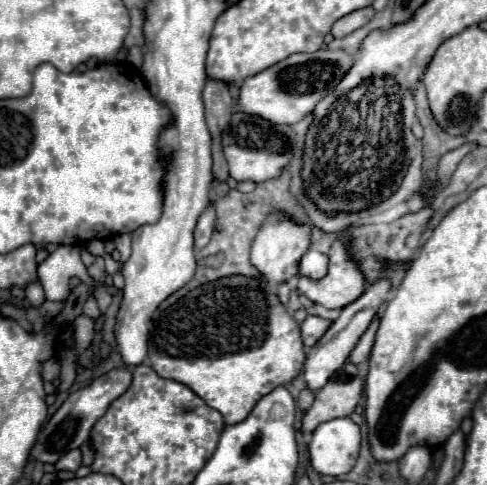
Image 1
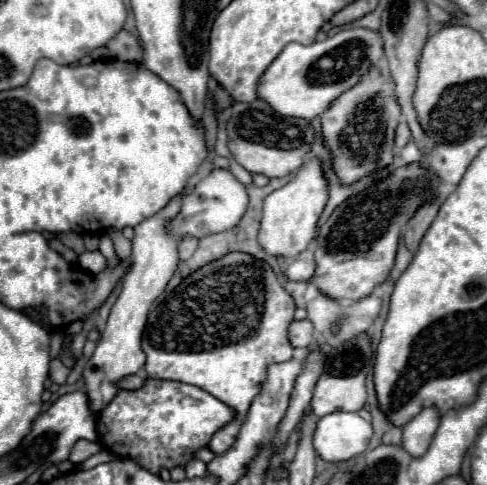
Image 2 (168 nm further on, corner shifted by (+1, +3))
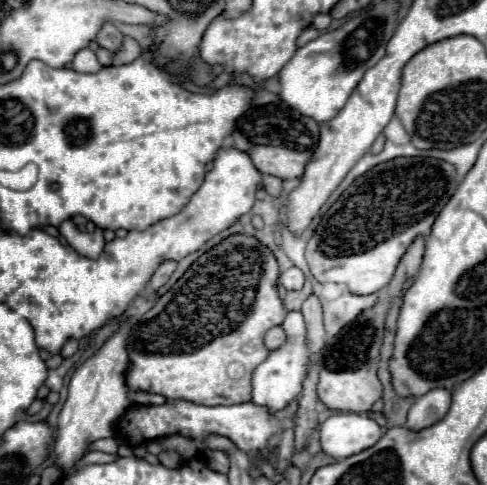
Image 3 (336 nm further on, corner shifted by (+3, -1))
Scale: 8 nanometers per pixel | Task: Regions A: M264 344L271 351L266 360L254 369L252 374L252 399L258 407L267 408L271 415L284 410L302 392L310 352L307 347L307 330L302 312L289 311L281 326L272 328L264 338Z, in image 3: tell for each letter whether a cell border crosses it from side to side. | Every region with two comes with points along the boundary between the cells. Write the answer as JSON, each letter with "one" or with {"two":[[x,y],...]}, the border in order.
{"A":{"two":[[281,326],[286,337],[285,341],[281,346],[271,350]]}}

